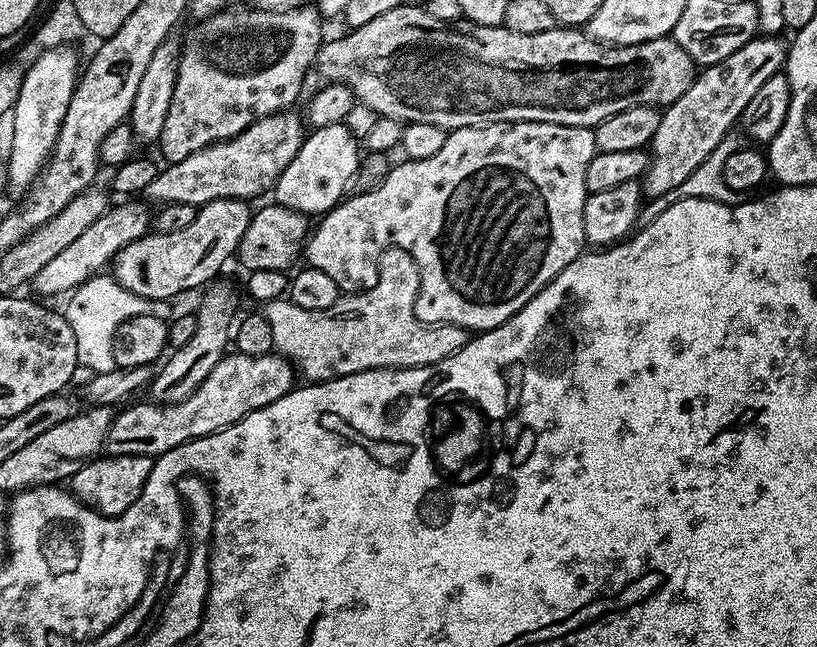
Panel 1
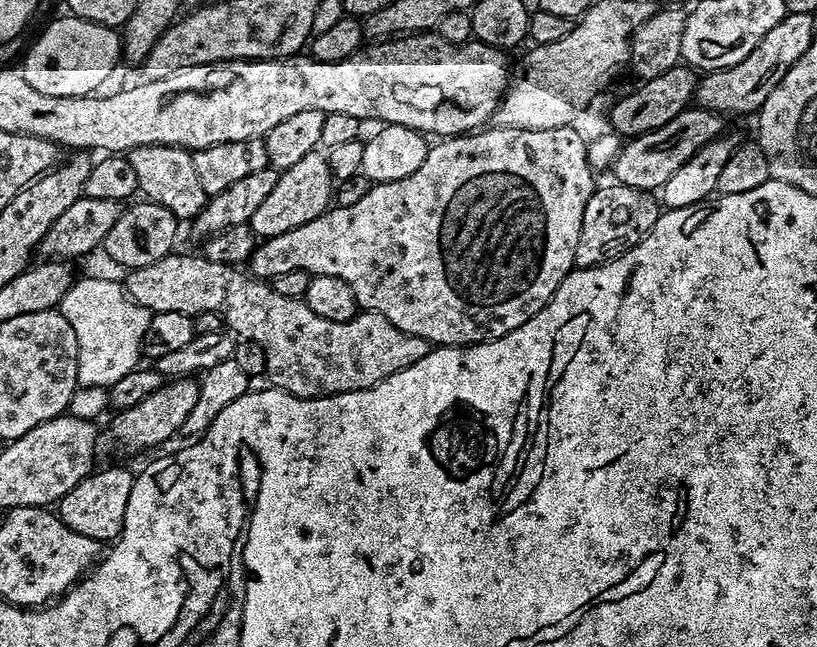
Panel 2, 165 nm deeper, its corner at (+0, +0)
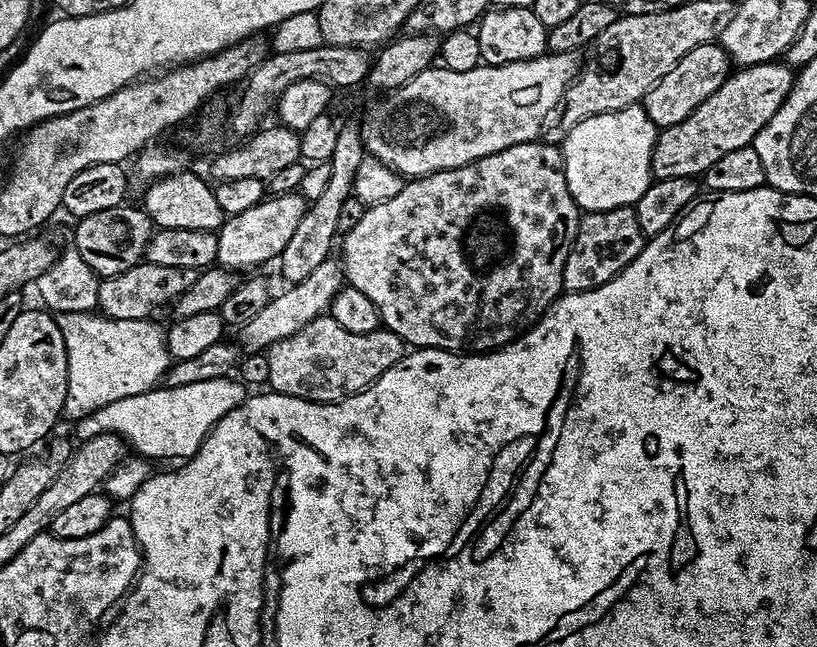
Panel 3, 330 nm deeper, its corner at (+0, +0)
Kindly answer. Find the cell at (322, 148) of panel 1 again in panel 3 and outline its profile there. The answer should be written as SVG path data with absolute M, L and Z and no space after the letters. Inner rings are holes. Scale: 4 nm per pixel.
M299 191L269 195L258 206L242 210L242 214L228 216L218 229L220 237L219 267L241 270L256 268L267 260L275 261L286 250L298 222L302 222L306 201Z

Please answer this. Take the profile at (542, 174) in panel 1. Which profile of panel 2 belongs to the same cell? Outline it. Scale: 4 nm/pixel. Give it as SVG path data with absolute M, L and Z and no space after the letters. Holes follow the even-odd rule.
M488 126L462 136L440 138L429 147L426 160L414 174L398 178L397 181L373 183L366 198L354 202L354 206L333 207L302 226L294 226L294 230L286 230L286 234L261 239L251 258L247 260L246 268L255 279L265 282L274 282L282 274L291 272L342 278L342 282L346 282L350 290L354 290L354 298L363 311L382 314L390 323L398 326L398 330L427 340L432 346L467 346L481 344L483 340L497 340L538 314L538 310L542 310L546 302L550 302L554 290L558 290L560 283L572 271L576 262L578 234L582 230L582 214L594 191L592 176L594 169L588 161L588 140L580 137L576 126L554 130Z

